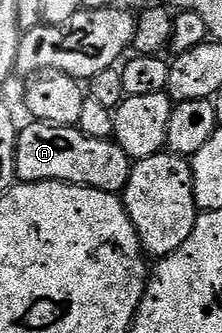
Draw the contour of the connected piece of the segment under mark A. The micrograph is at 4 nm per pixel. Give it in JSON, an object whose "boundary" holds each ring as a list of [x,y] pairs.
{"boundary":[[[28,122],[16,137],[16,175],[25,184],[43,180],[63,180],[65,184],[82,184],[103,192],[123,193],[132,174],[133,161],[116,145],[115,139],[90,138],[79,127]]]}

